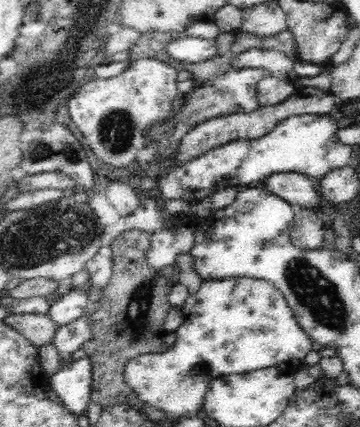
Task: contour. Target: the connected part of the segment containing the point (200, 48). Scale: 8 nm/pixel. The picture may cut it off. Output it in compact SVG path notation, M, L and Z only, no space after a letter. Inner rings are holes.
M182 35L168 43L167 53L176 62L200 63L216 55L215 41Z

